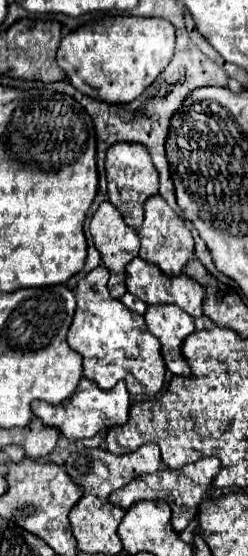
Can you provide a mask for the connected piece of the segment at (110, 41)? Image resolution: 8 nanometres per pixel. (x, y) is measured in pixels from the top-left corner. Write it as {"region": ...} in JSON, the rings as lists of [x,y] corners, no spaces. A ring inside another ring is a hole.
{"region":[[[104,17],[70,31],[60,41],[56,61],[70,83],[84,95],[106,103],[130,103],[170,63],[174,39],[174,25],[162,17]]]}

